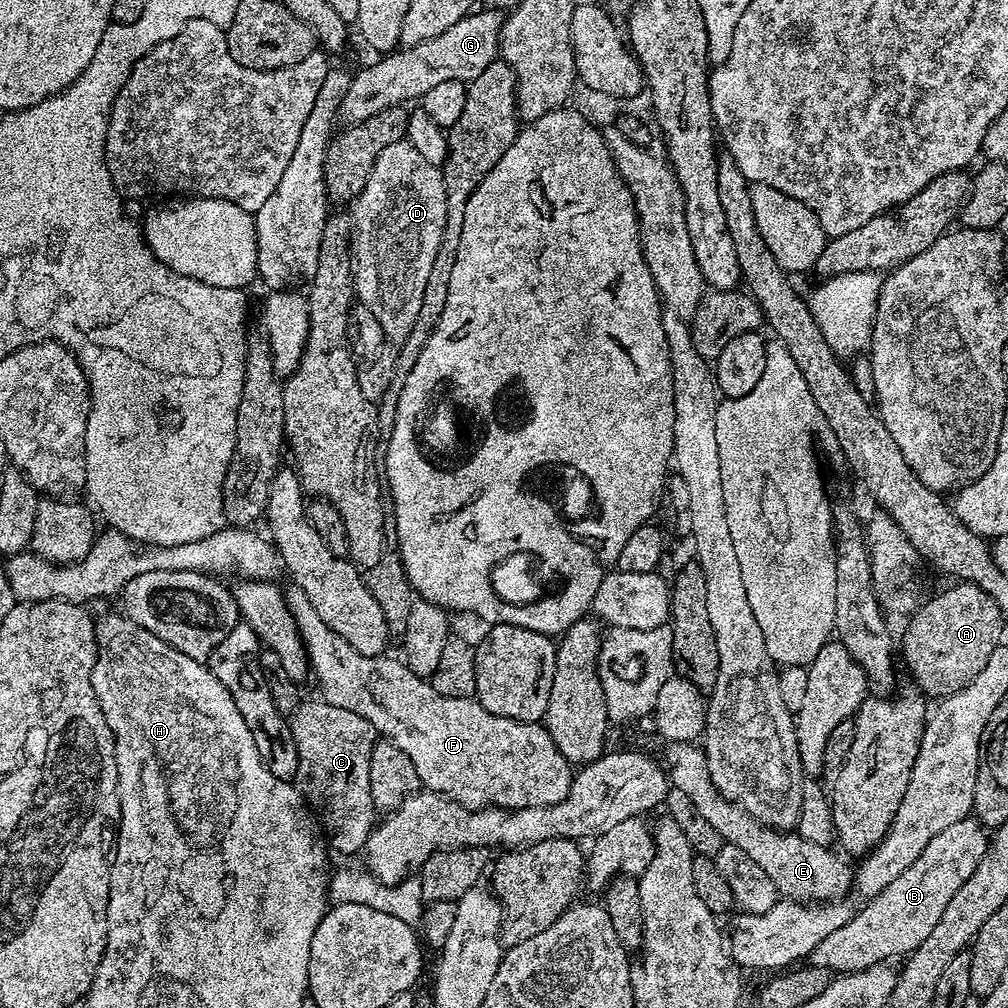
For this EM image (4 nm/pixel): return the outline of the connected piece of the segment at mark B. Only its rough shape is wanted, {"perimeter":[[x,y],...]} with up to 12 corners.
{"perimeter":[[975,818],[914,866],[810,957],[834,974],[911,956],[986,854]]}

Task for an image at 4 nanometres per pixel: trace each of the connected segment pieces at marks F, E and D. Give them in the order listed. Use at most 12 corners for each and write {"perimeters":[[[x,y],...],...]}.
{"perimeters":[[[291,605],[319,695],[469,810],[568,796],[543,723],[446,698]],[[676,744],[671,787],[781,897],[832,902],[854,868],[831,847],[769,828],[714,786],[703,751]],[[390,142],[351,201],[354,296],[414,330],[444,174]]]}

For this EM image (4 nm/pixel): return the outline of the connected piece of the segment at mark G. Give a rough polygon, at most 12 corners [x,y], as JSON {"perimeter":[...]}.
{"perimeter":[[503,13],[442,34],[355,71],[346,126],[473,80],[499,55]]}

